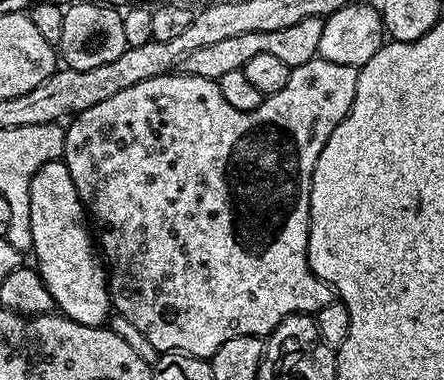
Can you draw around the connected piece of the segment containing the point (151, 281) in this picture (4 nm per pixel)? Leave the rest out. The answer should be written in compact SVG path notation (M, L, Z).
M315 58L304 62L304 66L291 68L288 86L284 86L284 90L265 97L256 110L245 112L231 106L224 94L220 94L220 86L213 80L185 74L167 74L148 78L148 82L136 82L136 86L128 86L128 90L112 94L112 98L104 98L104 102L88 106L88 110L79 112L65 125L66 137L62 143L61 159L66 161L72 182L76 182L83 208L92 217L96 240L108 269L113 311L128 318L128 322L132 322L132 326L136 326L136 330L140 330L140 334L144 334L144 338L148 338L148 342L152 342L160 354L183 352L189 356L209 358L216 354L216 350L220 350L220 346L224 346L224 342L228 342L228 338L265 338L272 330L276 330L276 326L280 326L280 322L284 322L284 318L297 312L317 314L336 299L334 289L314 274L308 262L310 187L312 170L316 170L316 158L320 158L320 150L324 150L324 142L328 142L332 130L336 130L336 126L340 126L348 114L356 98L357 81L357 68Z

